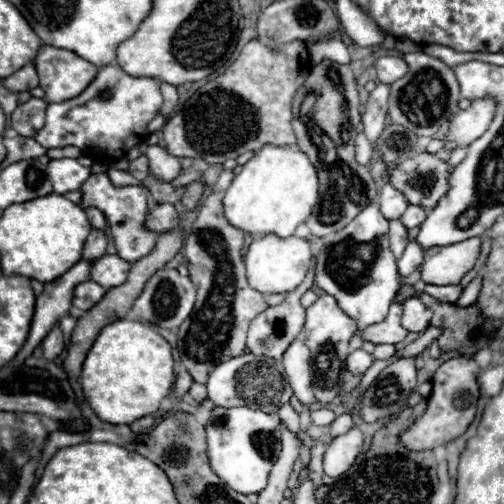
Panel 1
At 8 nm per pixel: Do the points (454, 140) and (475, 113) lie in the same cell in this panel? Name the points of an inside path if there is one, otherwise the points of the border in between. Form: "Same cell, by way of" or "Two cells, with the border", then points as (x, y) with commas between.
Same cell, by way of (467, 126)

